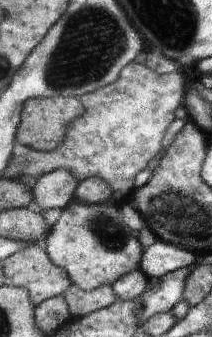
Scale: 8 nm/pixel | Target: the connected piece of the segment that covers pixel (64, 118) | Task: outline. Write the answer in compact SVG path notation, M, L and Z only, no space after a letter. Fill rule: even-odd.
M80 97L31 98L22 109L22 121L18 128L17 142L39 151L53 151L67 139L71 124L86 113Z

